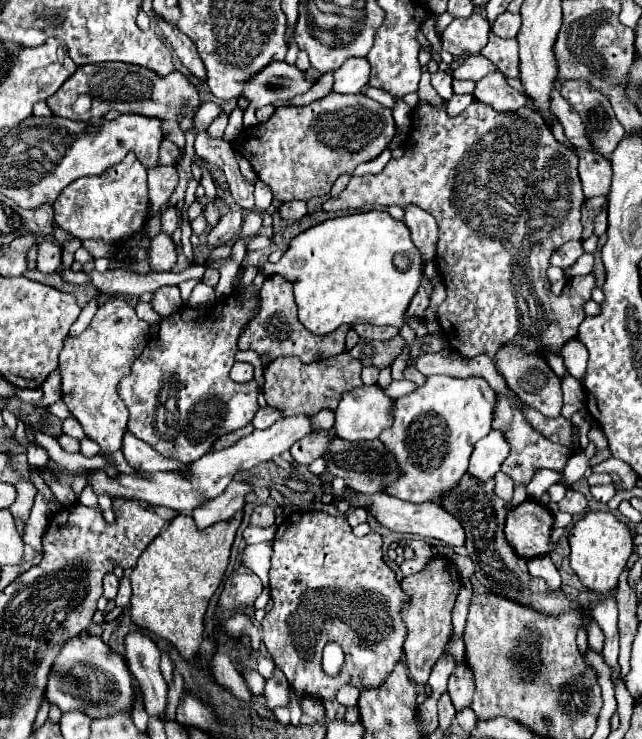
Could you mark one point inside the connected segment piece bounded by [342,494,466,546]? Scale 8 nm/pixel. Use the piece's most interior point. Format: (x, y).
(428, 520)

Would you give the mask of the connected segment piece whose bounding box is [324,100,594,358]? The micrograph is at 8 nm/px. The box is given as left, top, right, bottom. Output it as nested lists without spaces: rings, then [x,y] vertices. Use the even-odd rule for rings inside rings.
[[[420,100],[412,120],[416,122],[412,124],[410,140],[404,144],[404,156],[390,160],[376,176],[352,176],[346,190],[336,200],[330,198],[324,210],[350,210],[366,204],[396,204],[400,208],[418,204],[436,218],[440,230],[436,264],[446,282],[448,296],[438,310],[438,320],[450,346],[466,358],[478,354],[490,354],[494,358],[498,348],[508,340],[528,348],[528,352],[542,352],[544,348],[558,352],[566,340],[576,336],[578,324],[586,318],[582,304],[590,300],[594,288],[594,274],[576,276],[564,286],[558,298],[550,294],[550,282],[546,278],[554,250],[564,242],[582,238],[580,218],[586,198],[578,176],[576,148],[558,142],[552,130],[546,128],[544,118],[526,106],[516,112],[496,112],[476,100],[462,114],[448,116],[446,102],[432,106]],[[552,198],[564,198],[562,206],[550,202]]]

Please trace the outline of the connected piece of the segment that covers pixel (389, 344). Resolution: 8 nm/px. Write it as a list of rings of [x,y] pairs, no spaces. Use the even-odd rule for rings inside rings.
[[[400,334],[386,342],[360,338],[360,342],[352,350],[348,350],[348,354],[360,360],[362,364],[374,364],[378,368],[386,368],[388,364],[394,362],[394,358],[402,352],[402,348],[404,348],[404,338]]]

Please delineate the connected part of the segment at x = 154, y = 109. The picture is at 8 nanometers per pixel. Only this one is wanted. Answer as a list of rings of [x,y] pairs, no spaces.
[[[102,62],[102,64],[80,66],[74,72],[74,76],[70,76],[70,80],[66,80],[66,84],[62,84],[62,88],[54,96],[50,96],[50,100],[46,100],[46,104],[52,108],[56,116],[74,120],[78,116],[74,116],[70,104],[72,104],[72,96],[80,92],[94,96],[96,102],[92,104],[88,112],[88,116],[94,116],[94,118],[104,116],[108,110],[116,110],[120,114],[142,114],[142,116],[154,116],[162,120],[180,122],[184,118],[184,108],[198,112],[202,104],[198,88],[182,72],[156,76],[154,70],[148,70],[136,64],[126,64],[126,62]]]

